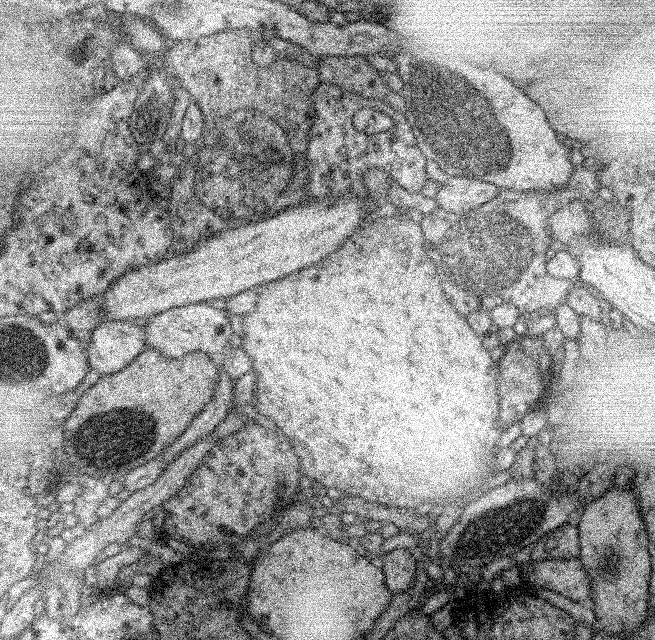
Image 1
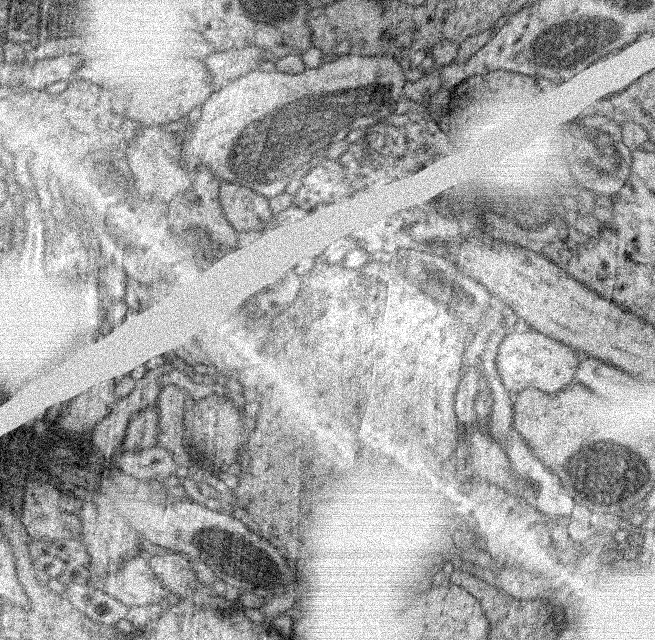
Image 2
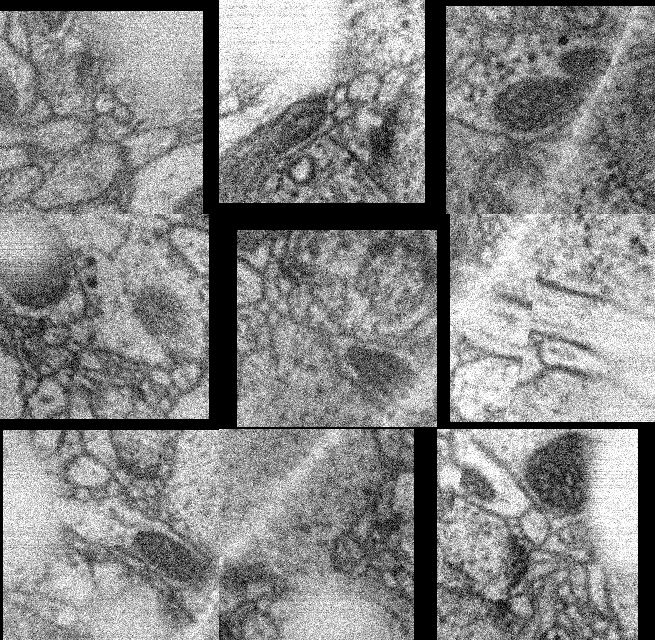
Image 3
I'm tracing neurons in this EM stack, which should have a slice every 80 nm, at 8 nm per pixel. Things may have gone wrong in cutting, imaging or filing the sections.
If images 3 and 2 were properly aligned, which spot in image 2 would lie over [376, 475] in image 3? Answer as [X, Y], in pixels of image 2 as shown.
[445, 431]

